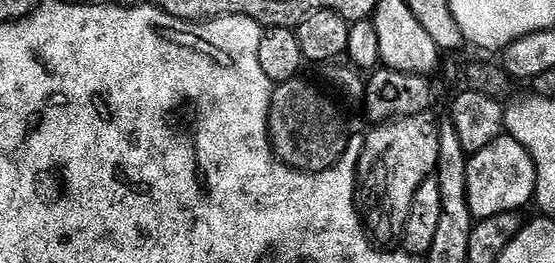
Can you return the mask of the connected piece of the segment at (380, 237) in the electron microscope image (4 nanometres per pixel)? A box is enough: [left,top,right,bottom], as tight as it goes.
[362,112,441,246]

